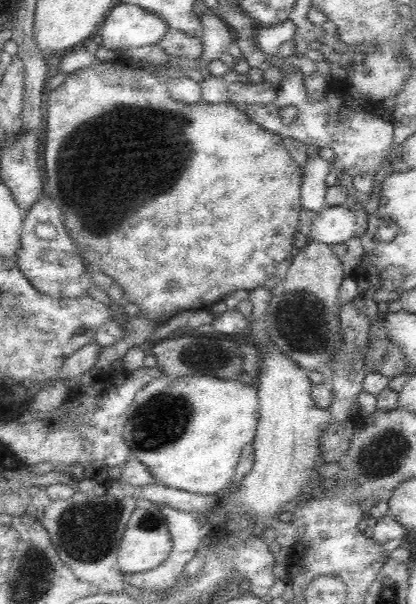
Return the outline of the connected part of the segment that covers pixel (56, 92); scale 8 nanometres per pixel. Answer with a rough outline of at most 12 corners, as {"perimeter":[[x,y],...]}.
{"perimeter":[[117,54],[45,99],[83,261],[159,326],[263,286],[302,170]]}

